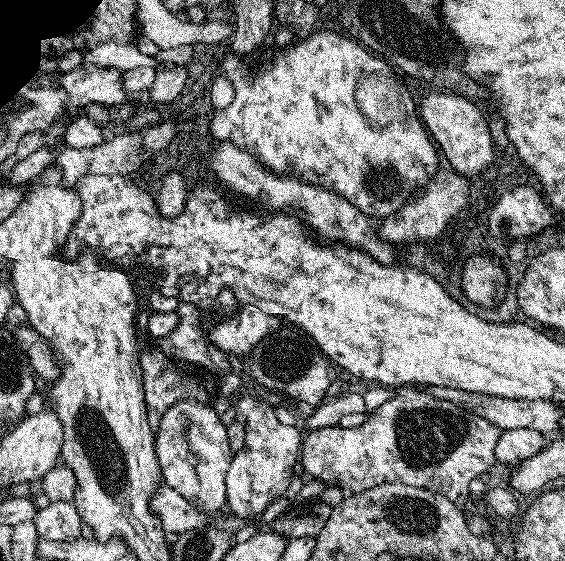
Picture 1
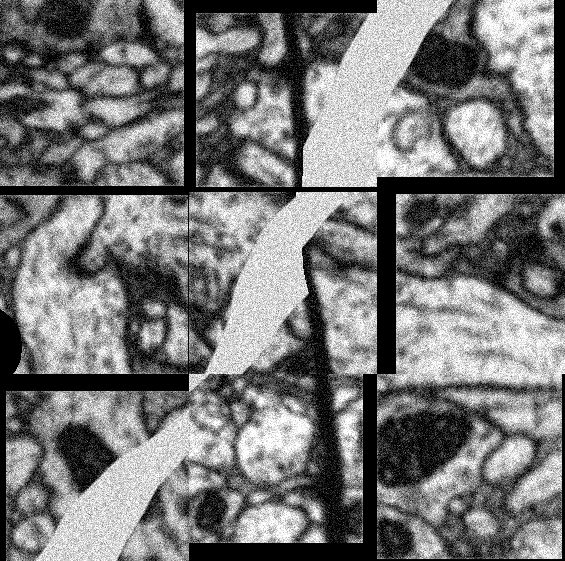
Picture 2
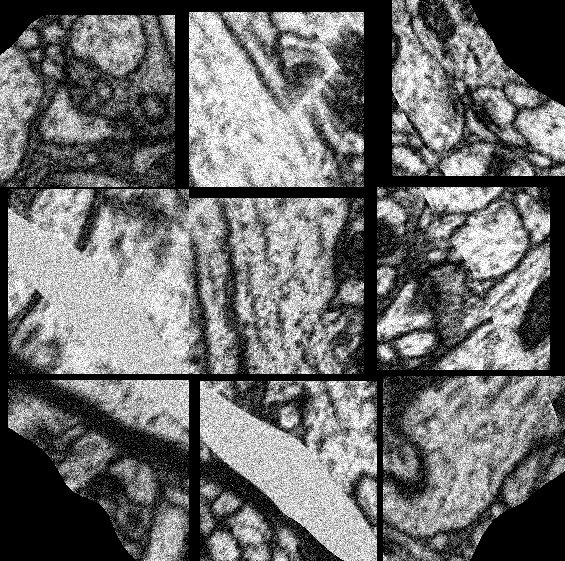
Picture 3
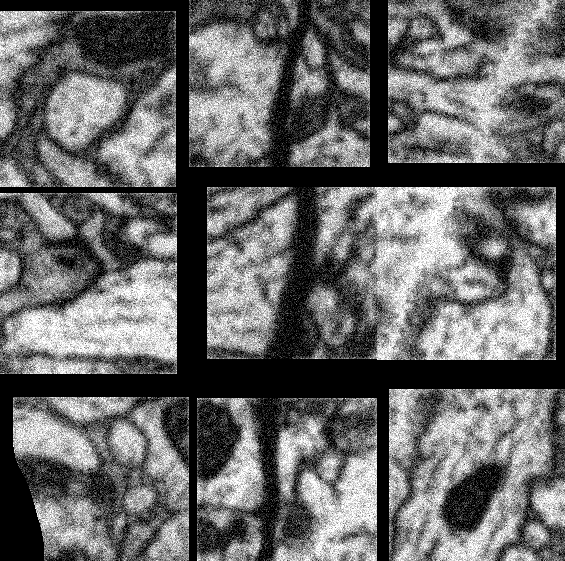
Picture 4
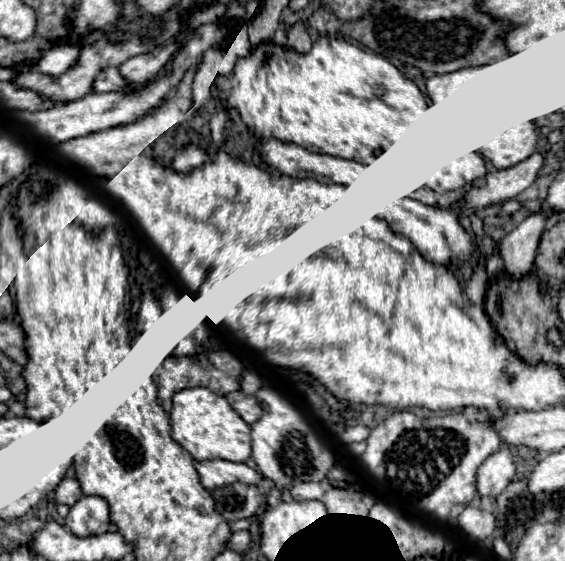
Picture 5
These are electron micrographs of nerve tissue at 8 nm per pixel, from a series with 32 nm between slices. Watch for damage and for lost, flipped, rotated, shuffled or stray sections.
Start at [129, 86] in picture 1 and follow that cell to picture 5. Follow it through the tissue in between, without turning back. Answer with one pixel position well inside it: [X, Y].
[109, 81]

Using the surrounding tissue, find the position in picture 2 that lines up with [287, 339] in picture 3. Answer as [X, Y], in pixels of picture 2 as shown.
[231, 227]

